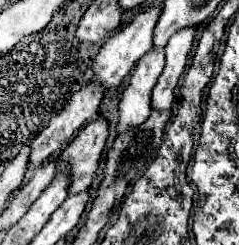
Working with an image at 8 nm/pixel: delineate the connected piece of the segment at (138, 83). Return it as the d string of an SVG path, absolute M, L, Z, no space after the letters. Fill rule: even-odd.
M153 47L139 59L129 87L123 91L119 101L119 133L127 131L127 127L141 125L151 113L151 89L163 71L163 63L165 55L161 47Z

